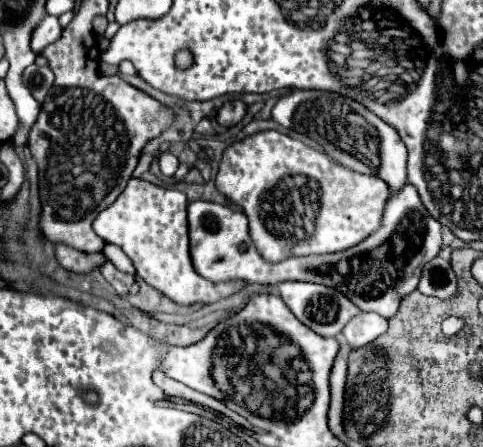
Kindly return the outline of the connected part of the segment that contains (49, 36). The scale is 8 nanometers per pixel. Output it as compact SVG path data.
M46 15L38 25L36 25L36 31L32 33L32 39L30 39L30 47L32 51L40 53L46 45L54 43L60 35L62 27L58 23L58 17L52 17L52 15Z

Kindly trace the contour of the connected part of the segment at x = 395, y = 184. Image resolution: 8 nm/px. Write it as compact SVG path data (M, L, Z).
M296 89L280 97L272 109L272 119L282 127L294 129L318 141L324 151L340 165L384 179L390 191L398 191L406 183L406 145L398 131L372 115L362 103L332 91Z

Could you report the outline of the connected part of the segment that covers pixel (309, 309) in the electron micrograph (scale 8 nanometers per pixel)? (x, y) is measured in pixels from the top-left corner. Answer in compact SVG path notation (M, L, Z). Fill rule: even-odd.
M286 281L286 283L278 283L278 293L282 301L286 303L286 307L294 313L294 317L322 337L336 337L344 329L344 325L360 313L360 309L352 305L352 301L344 297L344 293L338 293L336 289L326 287L326 285Z

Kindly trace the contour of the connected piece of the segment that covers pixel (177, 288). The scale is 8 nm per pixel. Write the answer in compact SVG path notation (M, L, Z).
M132 177L128 181L126 189L120 193L120 197L110 207L106 207L104 211L98 213L92 229L96 231L96 235L100 239L104 239L104 243L118 245L134 261L138 277L142 277L150 287L158 289L162 295L170 297L174 303L184 305L184 307L190 307L190 305L196 305L196 303L200 303L200 305L216 303L220 299L226 299L226 297L242 291L246 287L246 283L244 281L212 283L212 281L196 275L196 269L192 267L192 259L190 259L187 205L186 195L178 189L164 189L164 187L158 187L158 185L148 183L144 179Z

